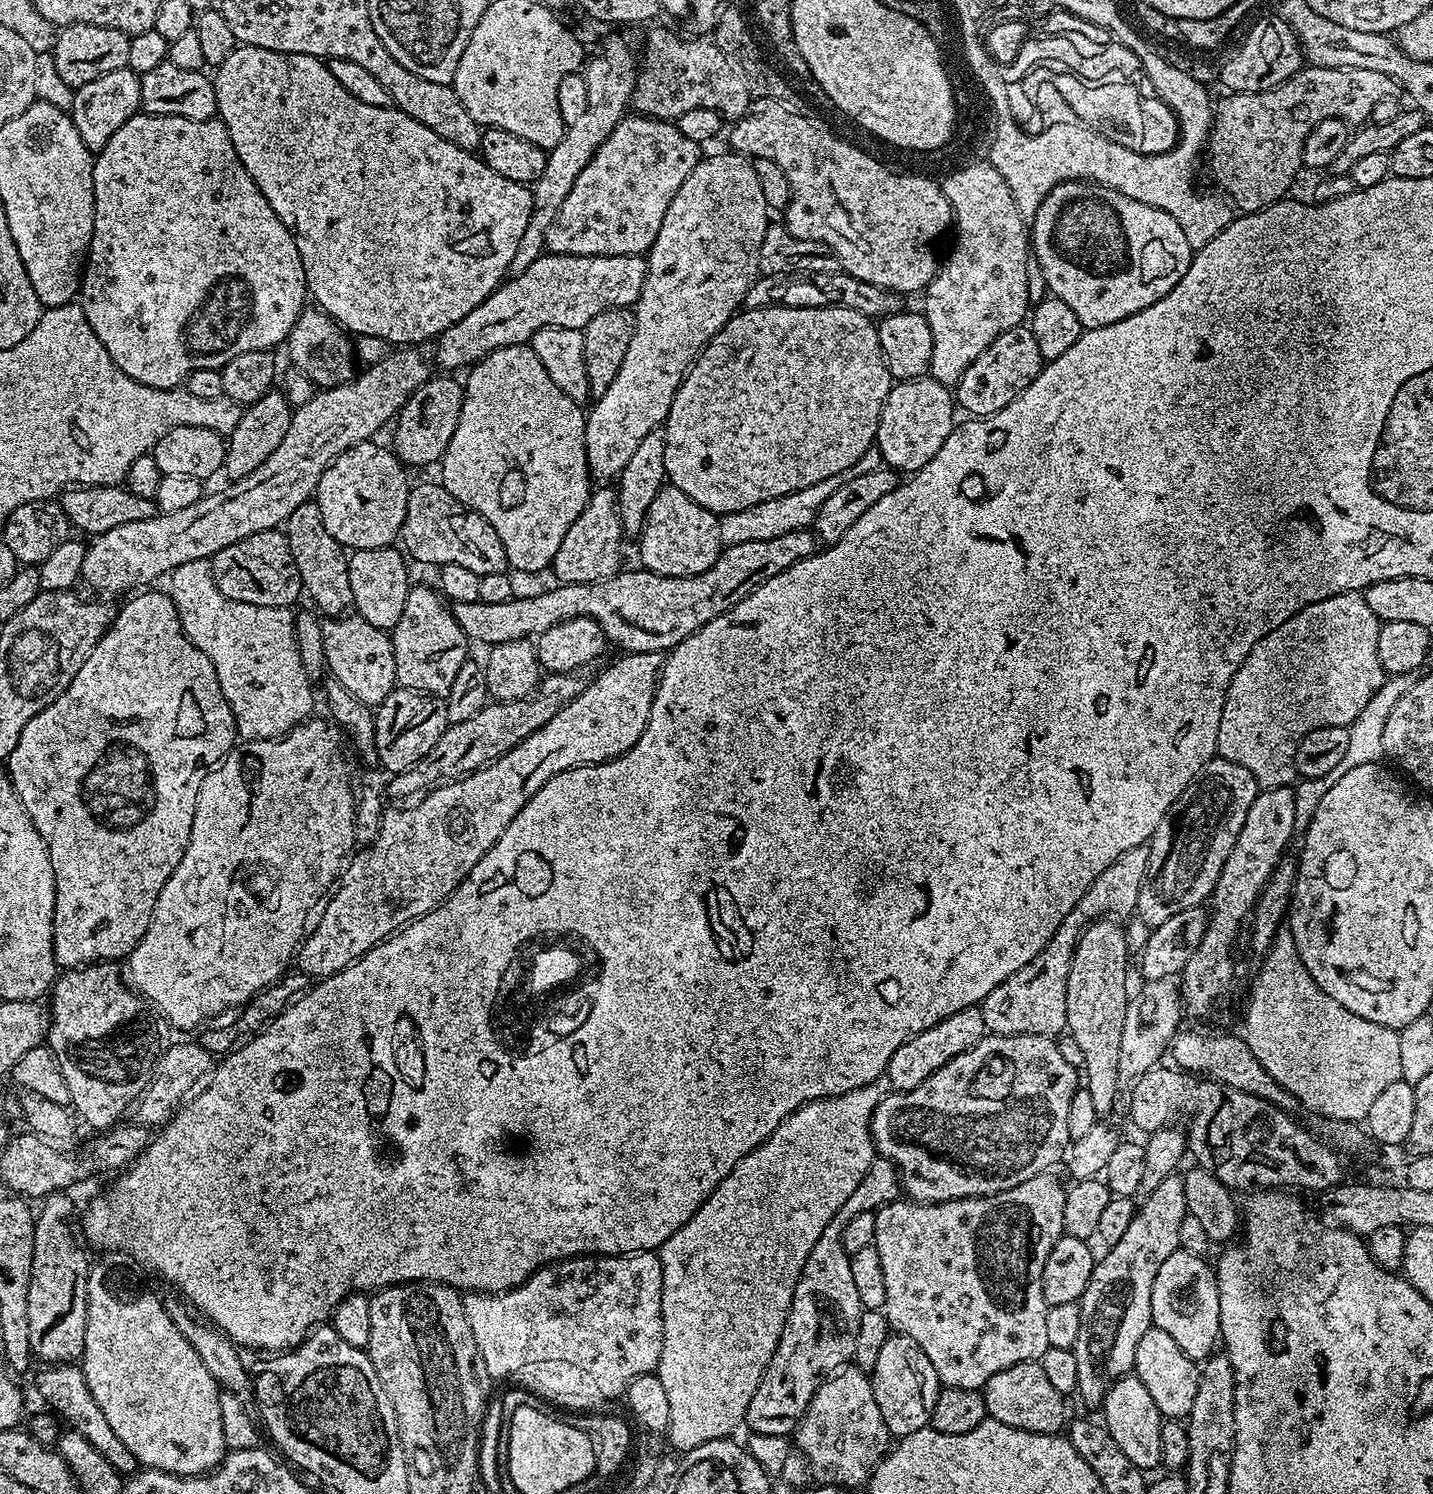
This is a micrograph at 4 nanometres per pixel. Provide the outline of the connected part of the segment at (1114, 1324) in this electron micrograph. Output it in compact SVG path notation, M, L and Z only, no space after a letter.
M1173 1174L1162 1178L1161 1184L1150 1190L1150 1194L1139 1201L1134 1218L1130 1222L1130 1230L1122 1234L1118 1246L1107 1249L1104 1257L1095 1261L1092 1277L1086 1286L1084 1296L1078 1301L1080 1306L1080 1325L1078 1326L1078 1342L1075 1346L1078 1358L1078 1384L1076 1392L1080 1400L1088 1408L1099 1409L1104 1402L1104 1395L1113 1382L1133 1371L1134 1350L1142 1334L1153 1327L1150 1294L1154 1286L1154 1278L1158 1274L1158 1266L1170 1258L1170 1254L1178 1251L1178 1226L1186 1215L1186 1200L1183 1196L1183 1184L1179 1175Z

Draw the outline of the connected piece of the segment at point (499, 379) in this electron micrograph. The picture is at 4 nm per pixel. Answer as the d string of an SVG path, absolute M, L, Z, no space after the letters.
M528 344L494 350L468 374L458 430L454 430L454 438L450 438L450 446L444 451L439 479L458 502L494 526L507 552L509 569L540 572L551 565L562 538L566 538L566 530L582 514L594 491L584 437L585 409L556 385Z

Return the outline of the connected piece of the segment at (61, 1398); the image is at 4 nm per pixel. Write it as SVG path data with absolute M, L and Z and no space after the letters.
M75 1363L57 1364L40 1371L44 1372L37 1374L36 1388L40 1391L41 1398L49 1404L47 1407L61 1421L68 1420L67 1427L73 1432L82 1434L82 1438L86 1438L86 1442L90 1442L90 1446L94 1446L94 1450L98 1450L98 1454L102 1454L102 1458L106 1458L106 1462L110 1462L110 1466L114 1466L114 1470L119 1472L121 1477L131 1477L138 1468L134 1454L130 1454L130 1450L126 1450L126 1445L122 1443L122 1438L114 1434L110 1422L106 1422L106 1414L102 1414L102 1406L94 1402L94 1394L90 1394L90 1386L84 1377L83 1367Z

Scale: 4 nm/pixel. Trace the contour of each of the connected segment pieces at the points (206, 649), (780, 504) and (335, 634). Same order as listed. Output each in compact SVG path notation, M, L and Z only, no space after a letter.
M195 560L194 562L186 562L181 568L177 568L171 573L172 580L171 598L176 604L176 609L180 615L180 625L184 632L188 635L188 641L194 646L198 646L198 650L202 650L202 654L206 654L210 658L210 662L214 662L216 673L218 674L218 682L222 686L222 694L226 694L226 702L230 702L232 713L236 719L236 730L241 741L254 740L274 740L287 735L297 725L302 724L313 715L312 712L312 688L313 681L309 680L306 670L302 666L302 658L298 654L298 646L296 645L296 621L292 608L271 608L270 606L250 606L246 602L234 602L227 600L222 594L222 590L218 590L218 586L212 577L212 565L208 560Z
M873 446L854 462L842 474L834 474L834 478L826 478L814 486L806 486L802 490L794 490L785 496L770 498L766 502L758 502L758 506L746 506L746 510L734 510L733 512L723 513L719 517L720 521L720 543L727 546L738 542L763 542L765 538L782 538L782 534L790 534L790 530L808 528L815 521L818 510L838 486L846 482L851 482L854 478L862 478L862 474L870 474L870 470L881 467L879 448Z
M345 614L339 618L328 618L323 621L324 653L326 668L331 679L342 682L354 698L363 704L379 706L396 684L396 663L392 649L392 637L385 629L366 622L358 614Z

